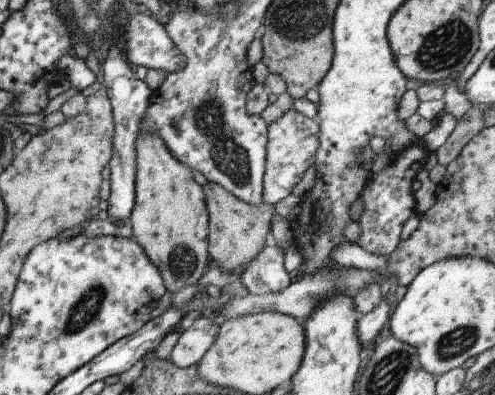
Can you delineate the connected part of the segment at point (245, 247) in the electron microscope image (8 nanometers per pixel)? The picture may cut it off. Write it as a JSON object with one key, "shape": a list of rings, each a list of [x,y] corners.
{"shape":[[[208,181],[201,186],[203,201],[207,210],[208,232],[207,249],[209,256],[216,261],[221,269],[227,270],[234,279],[239,277],[244,265],[263,249],[269,235],[270,218],[274,213],[273,205],[260,203],[249,205],[238,200],[233,194],[216,183]]]}

